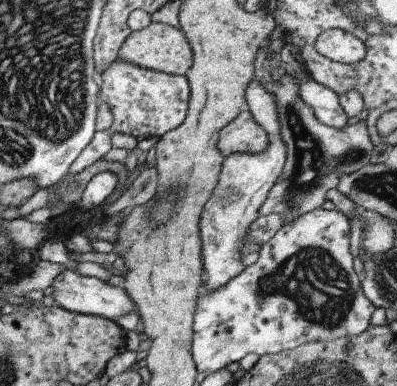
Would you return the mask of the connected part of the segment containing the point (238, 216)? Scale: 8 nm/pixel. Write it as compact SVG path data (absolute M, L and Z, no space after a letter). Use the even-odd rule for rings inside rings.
M252 79L246 89L245 108L252 119L266 132L267 146L256 153L235 153L223 158L212 195L204 203L198 222L201 241L201 266L206 273L202 284L213 292L236 277L245 266L240 260L246 253L246 233L263 212L261 205L267 198L285 162L285 143L277 118L275 97L257 80Z

